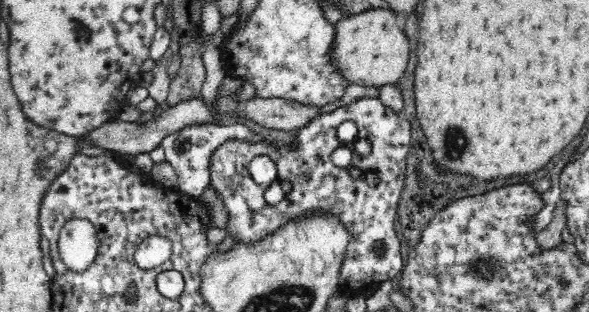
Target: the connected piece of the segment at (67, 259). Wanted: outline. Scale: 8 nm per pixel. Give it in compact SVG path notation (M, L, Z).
M85 221L64 225L58 244L63 263L76 273L86 270L99 250L97 232Z

